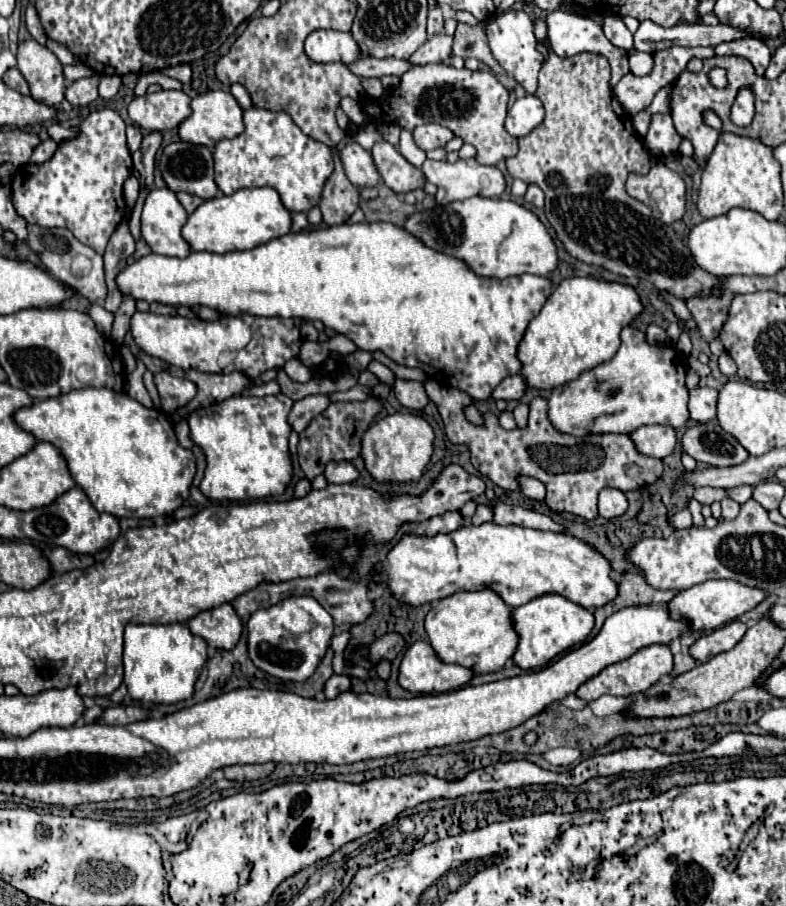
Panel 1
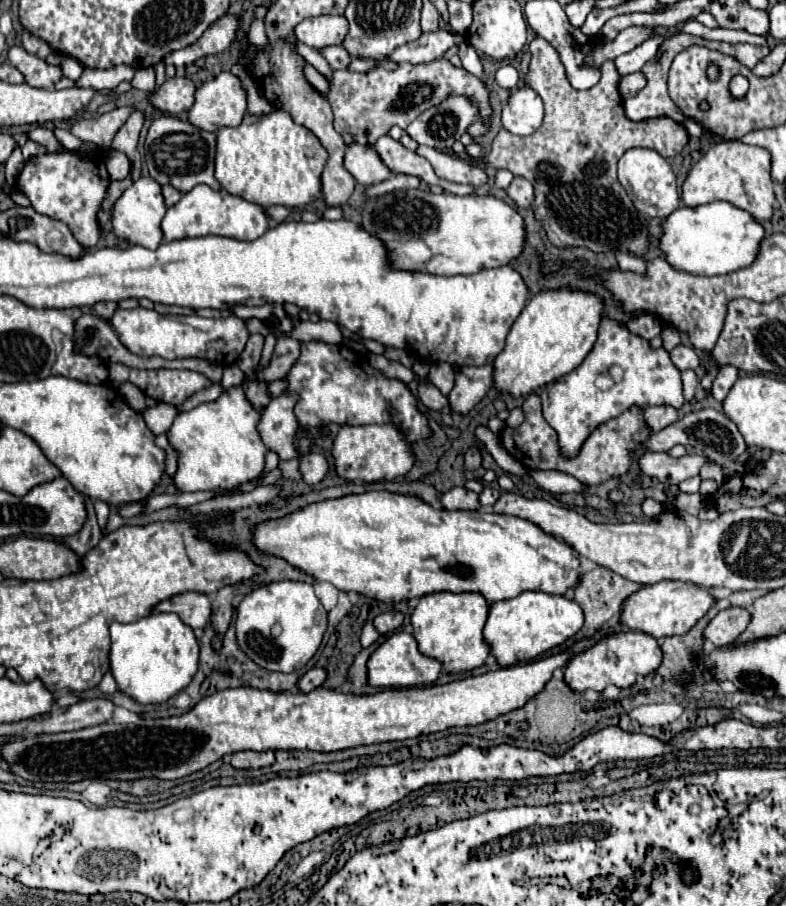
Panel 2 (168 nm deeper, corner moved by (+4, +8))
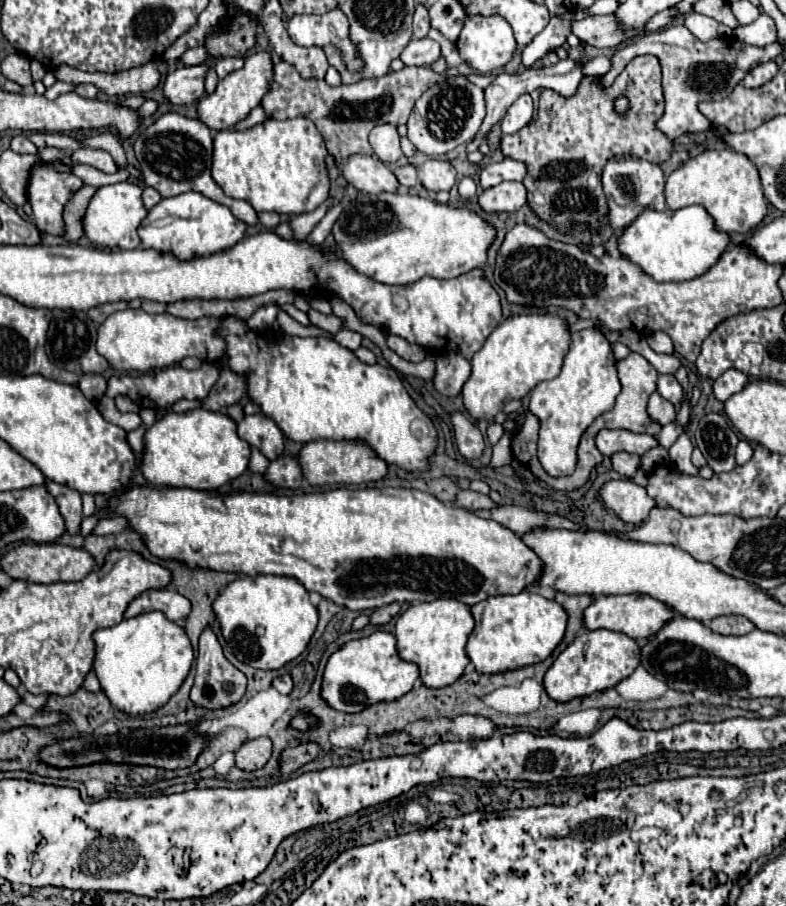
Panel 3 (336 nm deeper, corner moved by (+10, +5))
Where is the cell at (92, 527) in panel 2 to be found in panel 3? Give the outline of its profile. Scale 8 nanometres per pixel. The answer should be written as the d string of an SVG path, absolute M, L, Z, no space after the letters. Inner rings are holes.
M46 480L44 486L46 486L46 490L50 490L50 494L54 494L54 500L58 502L60 514L62 514L62 518L66 522L66 530L70 534L78 534L80 532L80 520L82 520L80 492L68 488L68 486L56 484L52 480Z

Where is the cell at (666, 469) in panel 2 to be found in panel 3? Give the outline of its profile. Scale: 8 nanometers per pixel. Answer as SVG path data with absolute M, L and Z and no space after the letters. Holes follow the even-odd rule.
M618 452L618 454L612 454L610 456L610 462L612 462L612 468L626 476L626 478L632 478L640 466L640 458L638 454L630 454L630 452Z

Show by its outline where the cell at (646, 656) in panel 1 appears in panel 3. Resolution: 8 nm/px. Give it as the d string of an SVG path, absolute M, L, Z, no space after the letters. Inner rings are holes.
M592 630L588 634L580 634L556 656L556 660L544 674L542 684L552 700L570 702L572 698L584 698L616 686L620 680L628 678L638 664L640 646L632 638L626 638L626 634L618 634L612 630Z

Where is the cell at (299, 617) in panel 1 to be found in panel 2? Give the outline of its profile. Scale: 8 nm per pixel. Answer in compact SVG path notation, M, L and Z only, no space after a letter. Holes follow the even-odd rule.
M274 581L264 587L256 587L248 593L236 615L236 637L240 649L260 667L268 671L294 673L300 671L318 651L328 623L328 613L318 601L314 587L300 581ZM274 623L282 625L280 637L270 635Z

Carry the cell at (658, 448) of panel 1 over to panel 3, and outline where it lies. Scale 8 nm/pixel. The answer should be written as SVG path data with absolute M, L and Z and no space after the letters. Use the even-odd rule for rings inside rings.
M654 392L650 396L650 402L648 402L648 414L652 420L656 420L658 424L670 424L674 422L676 418L676 410L674 410L674 404L668 402L666 398L662 398L658 392Z

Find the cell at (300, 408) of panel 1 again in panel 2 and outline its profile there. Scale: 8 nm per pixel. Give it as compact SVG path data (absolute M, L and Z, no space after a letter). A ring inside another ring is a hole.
M282 393L276 399L272 399L258 423L258 431L262 435L262 441L268 449L276 451L282 461L298 457L294 437L298 431L298 419L294 413L296 407L296 395Z

